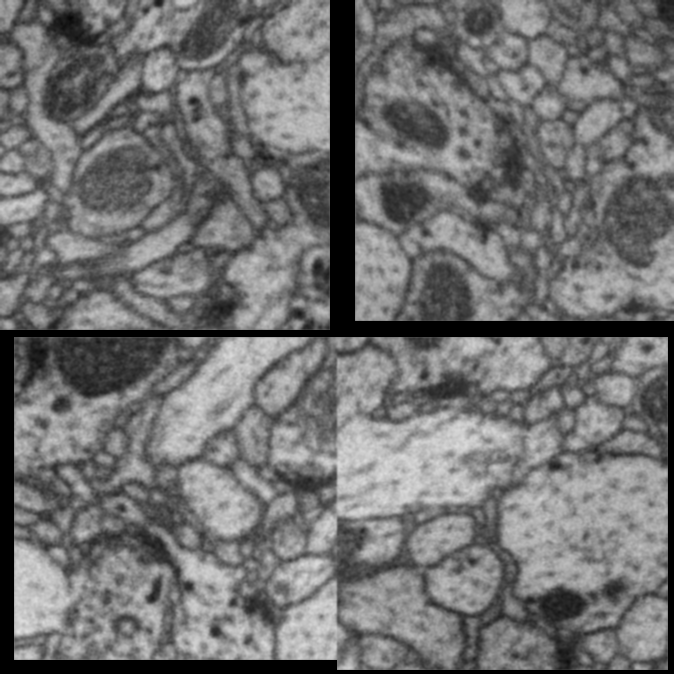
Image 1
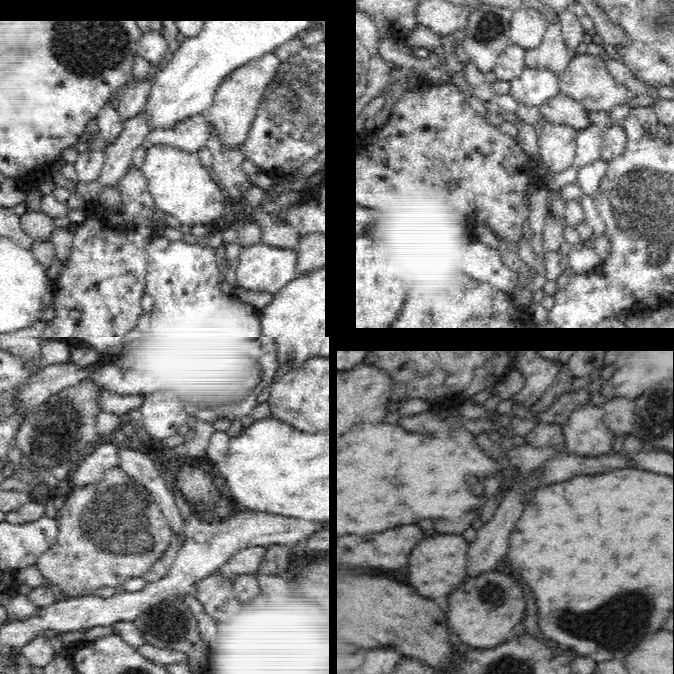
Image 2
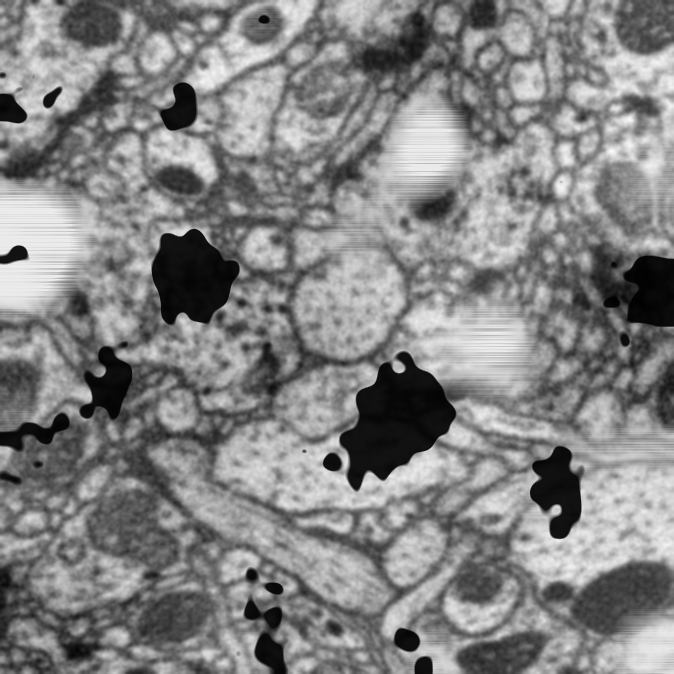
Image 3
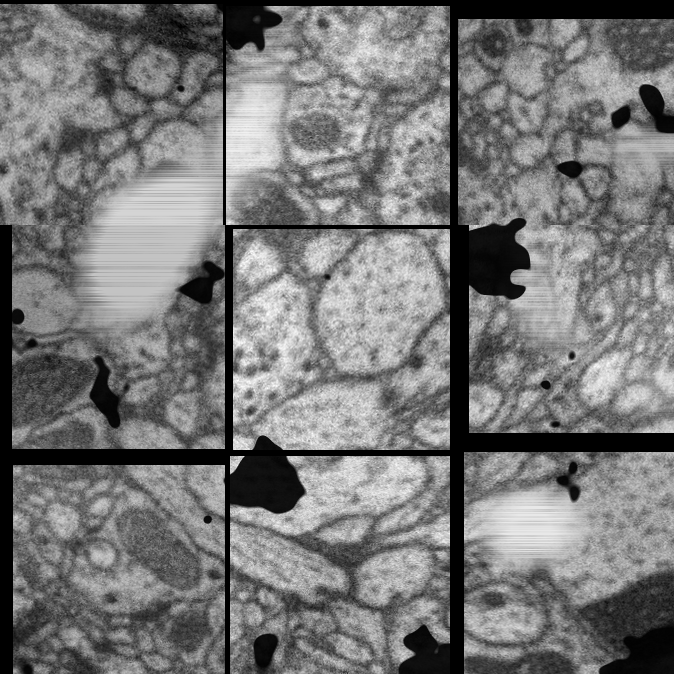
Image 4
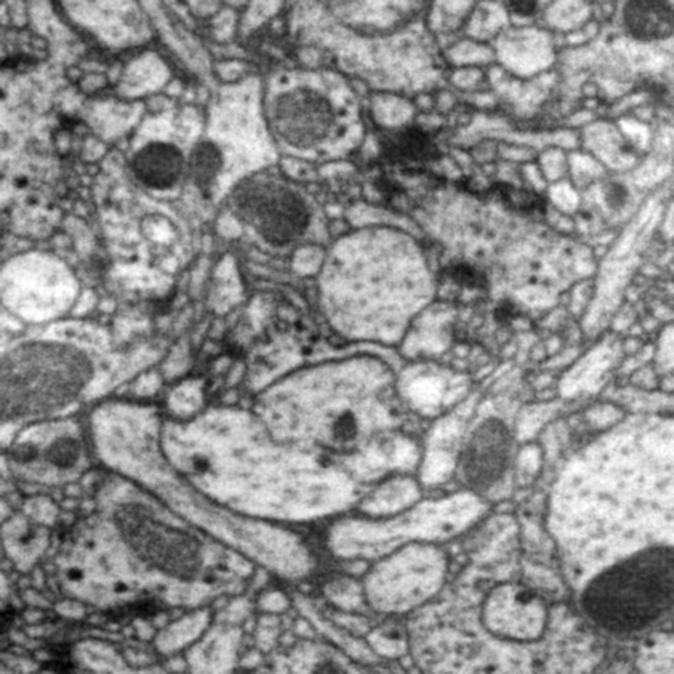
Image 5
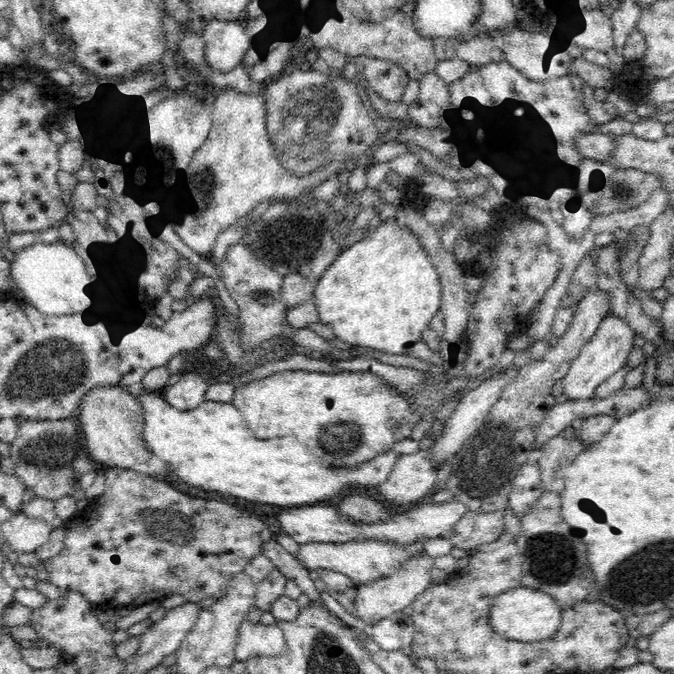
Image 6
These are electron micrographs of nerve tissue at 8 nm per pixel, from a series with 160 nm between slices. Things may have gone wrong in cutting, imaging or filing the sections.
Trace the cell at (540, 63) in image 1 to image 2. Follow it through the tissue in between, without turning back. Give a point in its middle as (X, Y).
(552, 55)

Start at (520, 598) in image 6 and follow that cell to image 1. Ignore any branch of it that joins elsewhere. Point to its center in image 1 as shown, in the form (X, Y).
(466, 581)

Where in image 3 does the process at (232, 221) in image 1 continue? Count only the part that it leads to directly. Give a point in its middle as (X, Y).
(240, 594)

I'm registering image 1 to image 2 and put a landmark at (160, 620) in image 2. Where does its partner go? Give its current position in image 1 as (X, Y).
(169, 269)

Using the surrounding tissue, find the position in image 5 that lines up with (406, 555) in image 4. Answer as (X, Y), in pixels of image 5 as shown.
(427, 544)

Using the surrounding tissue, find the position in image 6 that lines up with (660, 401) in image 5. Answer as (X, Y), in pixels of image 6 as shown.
(662, 407)

